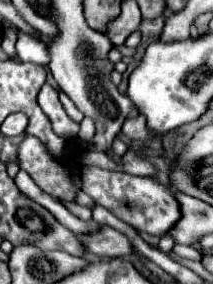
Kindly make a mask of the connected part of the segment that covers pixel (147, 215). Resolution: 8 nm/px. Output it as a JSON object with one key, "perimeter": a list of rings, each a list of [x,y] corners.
{"perimeter":[[[83,166],[83,192],[89,194],[99,206],[113,212],[119,220],[155,236],[171,230],[181,218],[175,192],[161,184],[157,178],[139,178],[123,172],[101,170],[97,166]]]}

